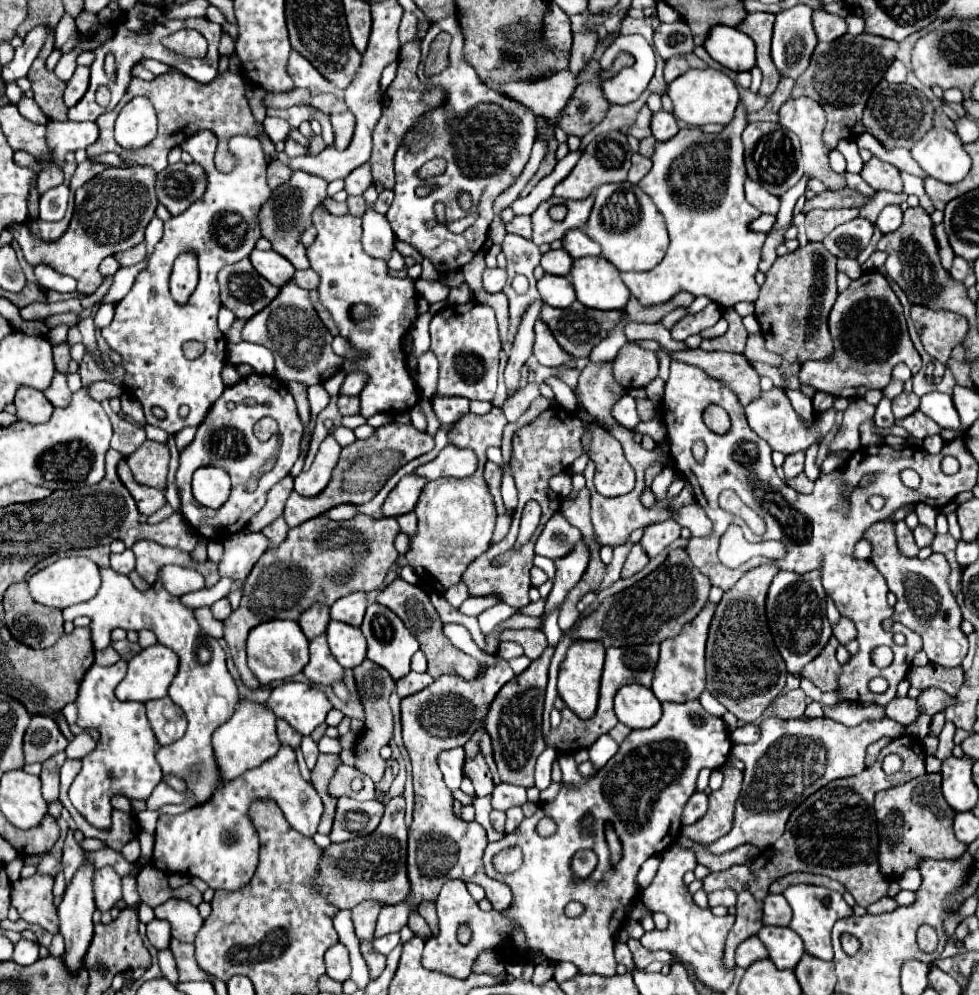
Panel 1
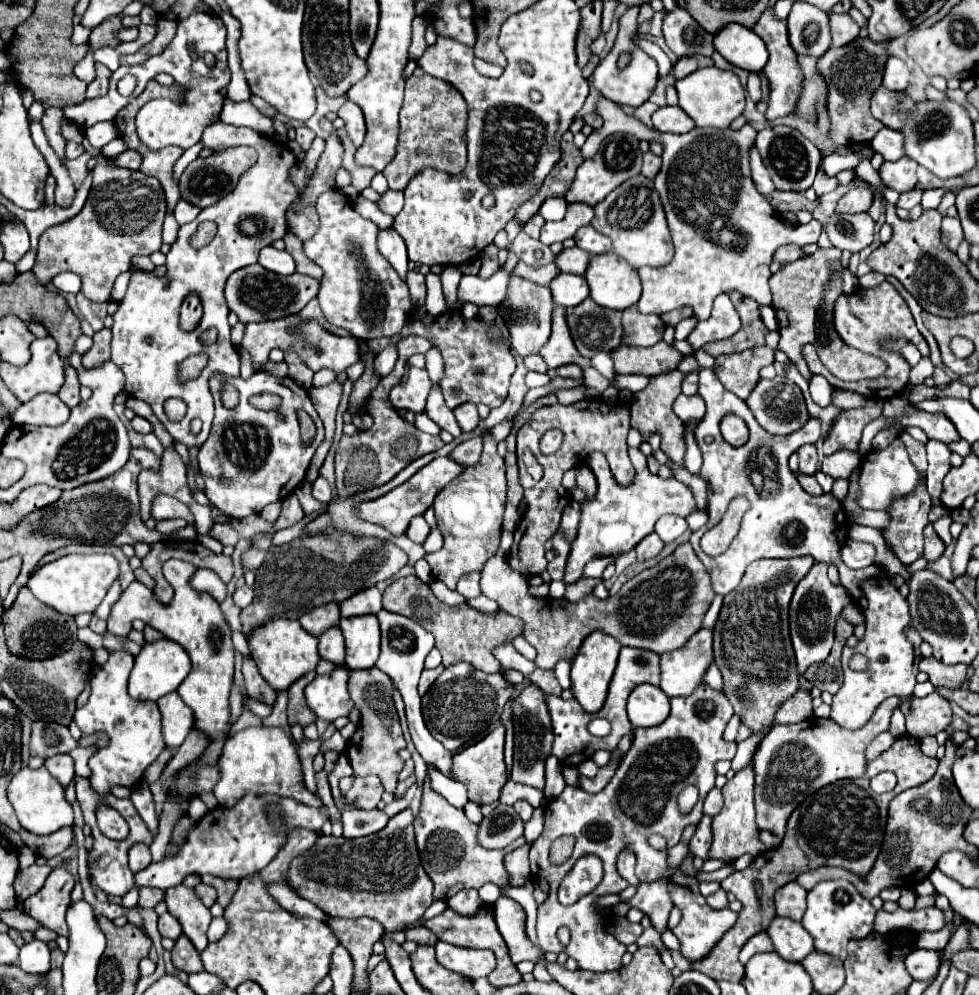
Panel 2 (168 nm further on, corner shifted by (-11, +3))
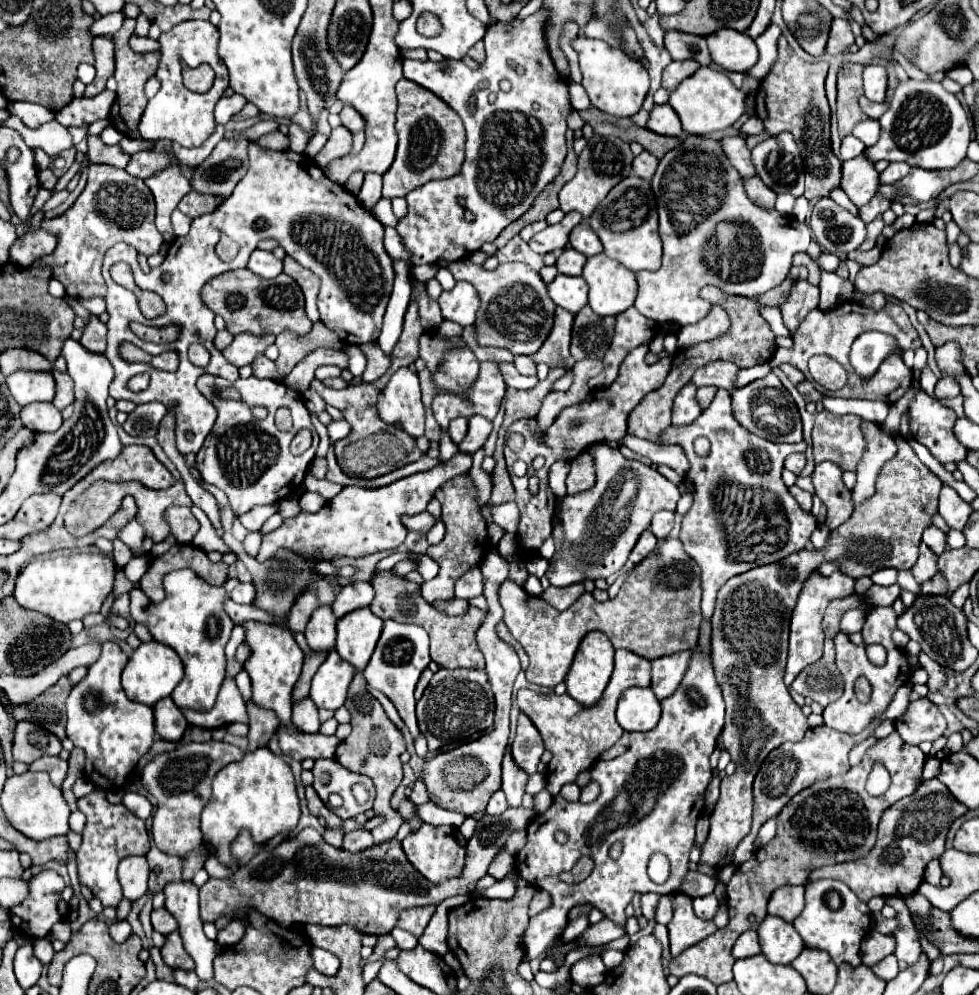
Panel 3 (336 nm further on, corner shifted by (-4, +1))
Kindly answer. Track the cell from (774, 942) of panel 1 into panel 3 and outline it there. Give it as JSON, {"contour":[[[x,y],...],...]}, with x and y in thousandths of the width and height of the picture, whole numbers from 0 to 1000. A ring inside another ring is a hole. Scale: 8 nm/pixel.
{"contour":[[[782,922],[774,932],[776,952],[787,968],[809,968],[821,954],[819,942],[809,928],[795,922]]]}

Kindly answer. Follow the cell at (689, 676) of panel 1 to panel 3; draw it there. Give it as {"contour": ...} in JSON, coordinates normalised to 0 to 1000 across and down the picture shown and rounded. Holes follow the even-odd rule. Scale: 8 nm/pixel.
{"contour":[[[705,654],[688,656],[684,660],[674,660],[674,662],[666,664],[666,688],[664,688],[664,692],[668,694],[668,698],[672,703],[678,703],[693,692],[697,678],[701,676],[703,662],[705,662]]]}

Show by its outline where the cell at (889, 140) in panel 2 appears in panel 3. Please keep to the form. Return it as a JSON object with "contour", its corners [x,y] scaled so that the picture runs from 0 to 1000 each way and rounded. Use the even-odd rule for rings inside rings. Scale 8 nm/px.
{"contour":[[[883,120],[876,124],[876,128],[872,128],[870,132],[872,138],[876,138],[885,148],[893,146],[897,142],[897,136],[899,136],[899,124],[893,122],[893,120]]]}

